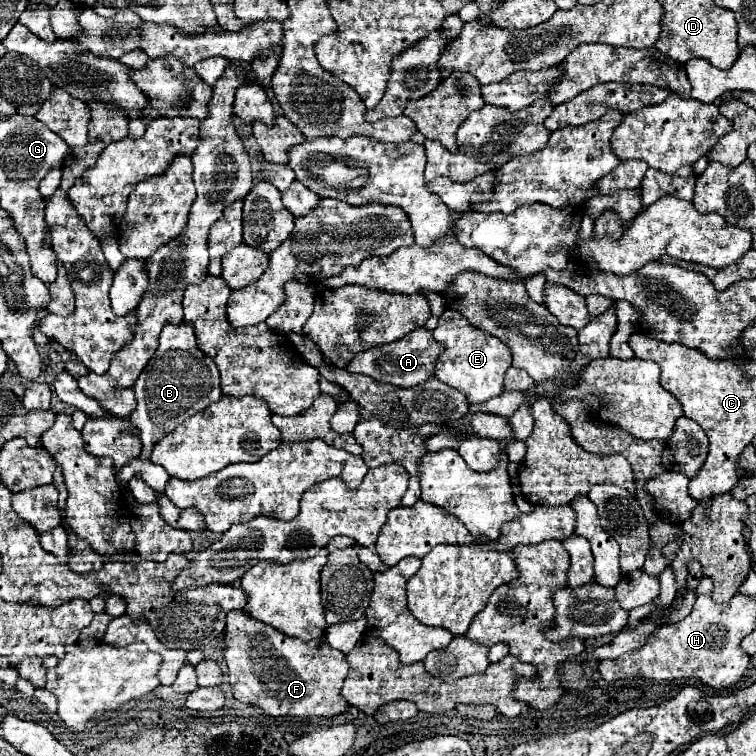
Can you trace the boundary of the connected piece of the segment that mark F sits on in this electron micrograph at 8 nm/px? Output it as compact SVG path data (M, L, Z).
M234 610L226 614L224 646L224 662L236 700L260 706L270 716L336 716L346 710L348 702L340 694L348 674L346 654L332 648L326 636L306 644Z

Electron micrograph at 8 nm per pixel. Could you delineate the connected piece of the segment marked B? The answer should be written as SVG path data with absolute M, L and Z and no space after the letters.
M184 320L180 324L164 326L160 334L160 346L150 358L148 366L138 376L132 386L136 394L136 410L130 414L132 426L140 432L142 454L140 458L150 458L152 446L166 434L170 434L178 424L188 420L192 414L204 410L212 402L222 398L218 368L206 354L200 354L196 346L196 336L192 326Z

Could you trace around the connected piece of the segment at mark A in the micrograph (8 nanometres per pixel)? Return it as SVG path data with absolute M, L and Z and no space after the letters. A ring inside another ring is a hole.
M422 326L412 330L412 334L406 334L402 340L356 354L348 364L348 370L366 374L376 382L388 382L398 388L412 388L412 386L418 386L420 382L426 382L430 376L434 376L434 366L440 350L444 350L444 346L440 346L440 342L432 338L432 332Z

